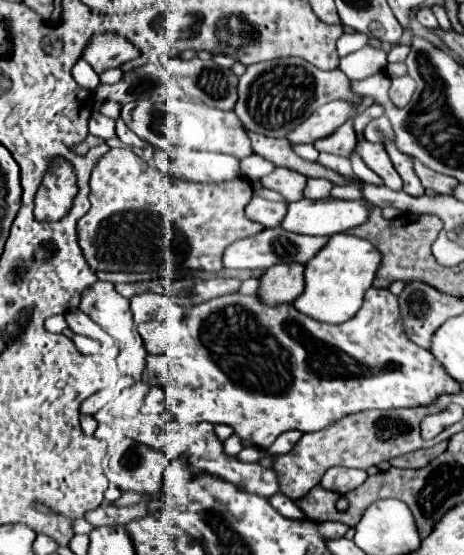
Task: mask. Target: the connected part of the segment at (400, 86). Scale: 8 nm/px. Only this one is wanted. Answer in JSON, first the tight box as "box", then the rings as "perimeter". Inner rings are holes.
{"box":[390,77,416,107],"perimeter":[[[396,77],[392,79],[392,87],[390,87],[390,99],[396,107],[406,107],[414,95],[416,83],[412,77]]]}

